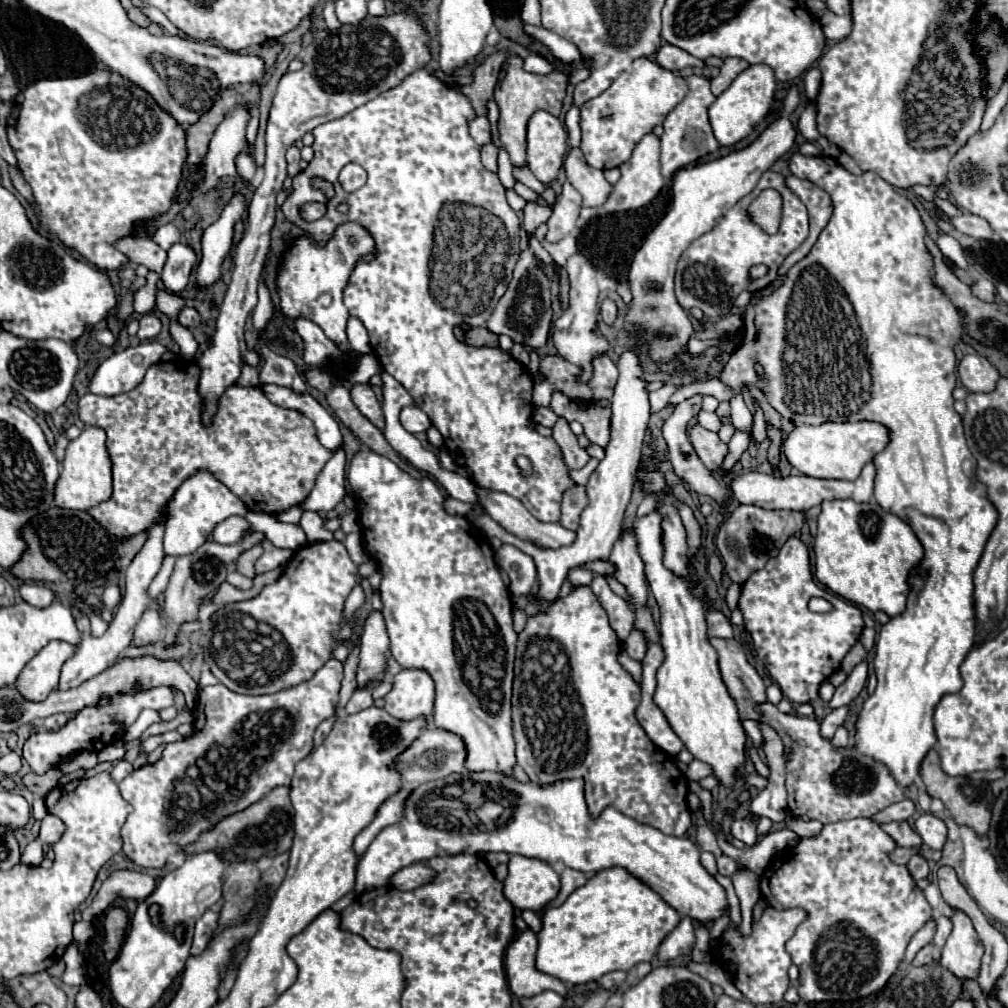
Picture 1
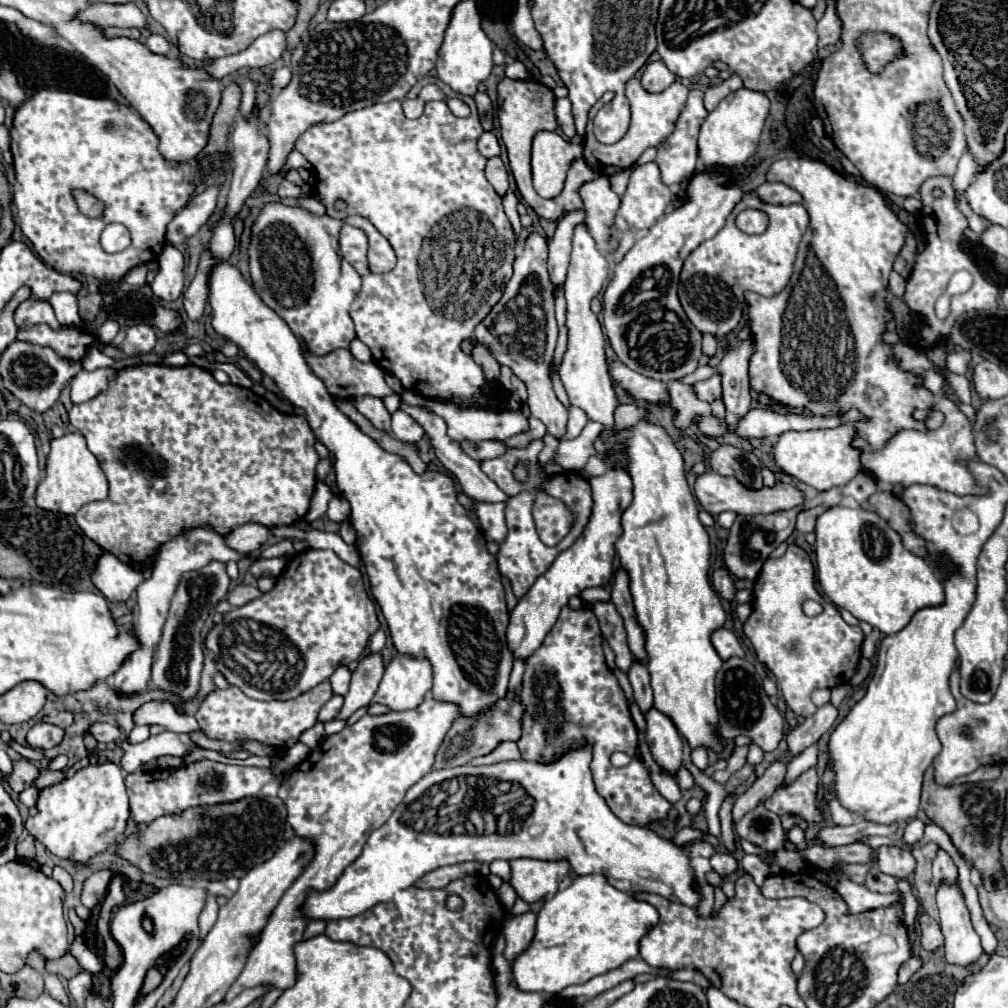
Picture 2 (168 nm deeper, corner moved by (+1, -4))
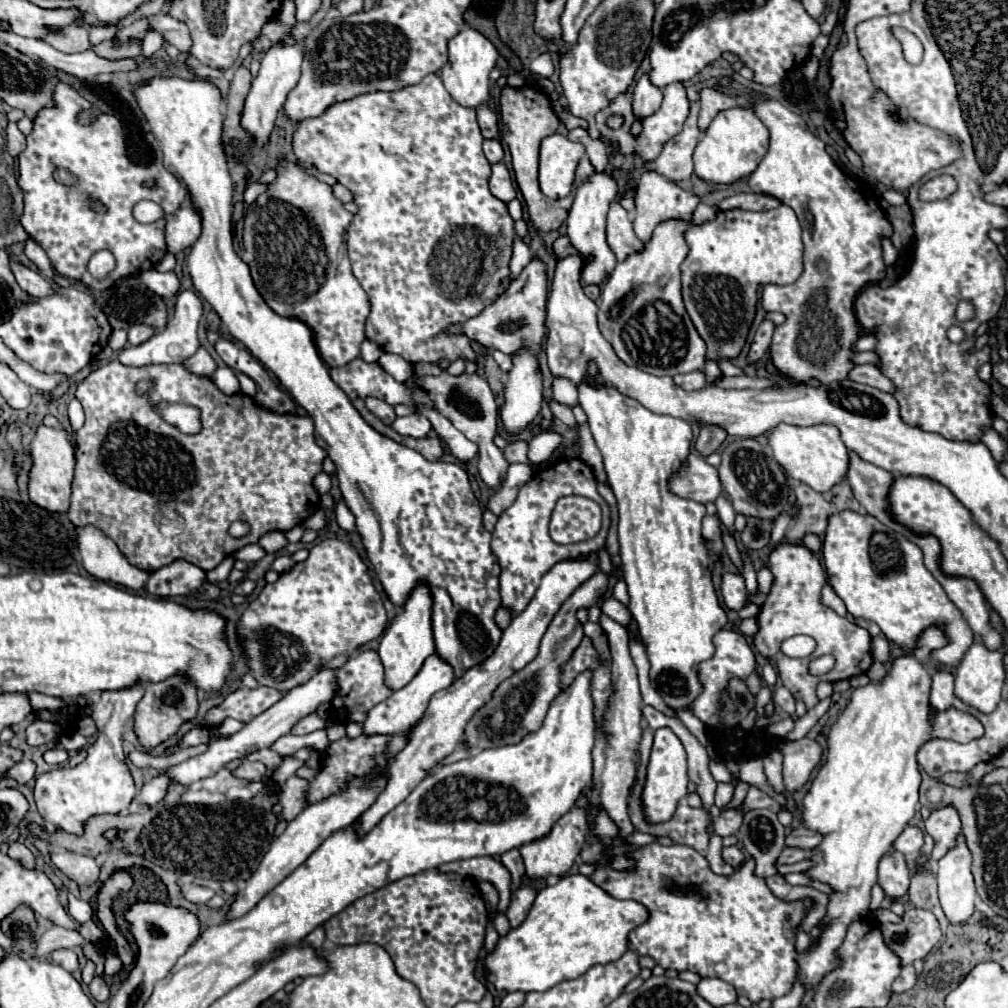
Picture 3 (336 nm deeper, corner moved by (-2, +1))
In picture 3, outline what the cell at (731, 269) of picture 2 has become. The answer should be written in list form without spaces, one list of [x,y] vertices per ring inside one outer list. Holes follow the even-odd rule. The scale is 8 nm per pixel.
[[[786,204],[768,212],[744,212],[740,208],[718,212],[716,220],[692,226],[686,232],[690,252],[682,262],[682,298],[686,310],[708,346],[708,358],[736,358],[746,344],[756,314],[758,288],[764,284],[792,284],[802,272],[802,228]]]

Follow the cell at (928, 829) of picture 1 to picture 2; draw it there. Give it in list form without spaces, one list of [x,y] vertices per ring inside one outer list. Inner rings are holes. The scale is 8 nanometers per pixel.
[[[913,819],[913,821],[909,821],[907,827],[905,827],[905,833],[903,833],[903,841],[905,841],[907,845],[913,845],[913,843],[921,841],[921,837],[923,837],[923,829],[925,829],[925,825],[923,825],[921,819]]]

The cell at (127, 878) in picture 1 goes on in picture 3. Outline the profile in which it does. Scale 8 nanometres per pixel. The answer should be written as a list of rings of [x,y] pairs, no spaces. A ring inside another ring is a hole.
[[[60,850],[52,854],[52,864],[60,868],[70,880],[74,880],[78,886],[92,886],[98,882],[98,864],[90,856],[74,854],[68,850]]]

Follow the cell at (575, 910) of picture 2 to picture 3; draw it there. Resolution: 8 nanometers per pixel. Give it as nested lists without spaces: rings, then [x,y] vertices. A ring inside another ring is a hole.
[[[574,874],[562,876],[556,886],[546,886],[538,892],[534,906],[522,926],[500,938],[496,950],[486,956],[490,980],[496,990],[520,990],[520,992],[544,992],[562,980],[574,980],[588,972],[596,964],[608,964],[618,960],[628,950],[628,934],[648,920],[648,908],[636,904],[636,900],[618,900],[596,886],[588,876]]]

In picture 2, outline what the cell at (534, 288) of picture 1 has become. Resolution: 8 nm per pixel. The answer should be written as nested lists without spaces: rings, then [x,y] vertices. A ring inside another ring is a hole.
[[[531,233],[525,241],[523,255],[515,259],[513,277],[509,279],[503,297],[491,309],[491,313],[475,327],[475,341],[485,345],[489,353],[511,371],[527,387],[527,405],[539,421],[545,423],[547,433],[559,437],[565,433],[569,411],[555,397],[553,383],[549,377],[549,363],[553,359],[557,343],[557,321],[555,321],[555,299],[553,287],[547,273],[547,241]]]

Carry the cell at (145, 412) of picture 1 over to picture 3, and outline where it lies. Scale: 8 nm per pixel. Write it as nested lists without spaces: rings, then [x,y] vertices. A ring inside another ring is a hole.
[[[112,360],[108,364],[102,364],[100,368],[96,368],[84,382],[78,384],[76,388],[76,398],[82,402],[84,406],[84,412],[86,412],[86,422],[84,426],[76,432],[76,444],[78,444],[78,454],[76,454],[76,476],[74,476],[74,484],[72,484],[72,506],[68,510],[68,516],[72,520],[74,526],[78,528],[84,528],[88,524],[100,528],[108,538],[112,538],[116,542],[116,546],[120,548],[120,552],[128,558],[130,564],[134,564],[136,568],[140,570],[146,570],[146,572],[154,572],[178,558],[184,558],[196,566],[200,566],[202,570],[210,570],[214,568],[216,564],[222,562],[222,558],[226,558],[228,554],[236,552],[238,548],[246,546],[246,544],[252,544],[252,542],[258,542],[258,538],[268,532],[268,530],[280,530],[280,532],[286,532],[290,528],[294,528],[296,524],[302,524],[310,514],[314,514],[318,508],[320,508],[320,494],[316,492],[316,488],[312,486],[312,480],[314,476],[322,470],[322,460],[326,458],[326,452],[316,444],[314,440],[314,422],[310,416],[296,416],[296,414],[276,414],[272,410],[266,410],[262,408],[252,396],[246,396],[246,394],[224,394],[214,382],[212,378],[208,376],[196,376],[192,372],[188,372],[182,364],[150,364],[150,366],[144,366],[144,368],[132,368],[132,366],[124,366],[120,364],[118,360]],[[140,378],[154,378],[154,384],[150,388],[148,394],[140,396],[136,392],[136,384],[140,382]],[[158,404],[192,404],[194,408],[200,408],[200,422],[202,422],[202,432],[198,434],[184,434],[180,432],[176,426],[168,424],[166,420],[162,420],[162,416],[158,414],[156,406]],[[200,496],[204,496],[204,500],[208,500],[208,508],[196,508],[196,512],[200,512],[200,520],[192,520],[190,522],[190,514],[184,516],[184,506],[178,508],[178,514],[184,518],[184,530],[182,534],[178,536],[156,536],[156,532],[152,532],[152,516],[160,510],[160,504],[172,504],[172,500],[176,502],[188,502],[192,504],[192,500],[200,500]],[[236,520],[242,520],[242,522],[248,522],[250,528],[252,528],[252,534],[246,534],[242,538],[232,538],[228,534],[228,528],[232,522]]]

